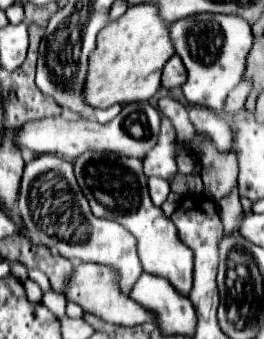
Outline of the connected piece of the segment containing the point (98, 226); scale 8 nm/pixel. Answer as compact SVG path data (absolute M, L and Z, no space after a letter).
M40 155L26 163L18 209L34 243L46 245L66 259L112 265L120 275L122 293L128 295L128 289L132 289L132 281L136 281L136 277L142 273L142 265L136 257L136 239L116 221L98 219L90 213L88 201L80 193L80 187L72 173L70 161L58 155Z

